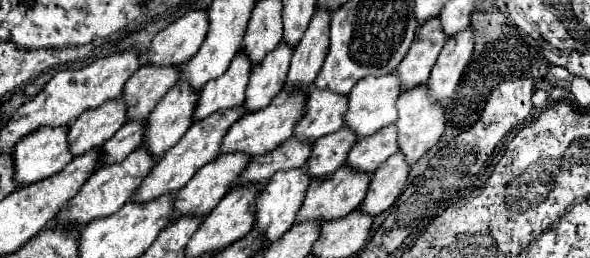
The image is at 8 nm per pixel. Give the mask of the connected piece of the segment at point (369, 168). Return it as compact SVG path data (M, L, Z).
M395 125L383 127L383 131L377 131L367 143L355 143L347 157L347 167L361 171L361 173L373 173L377 167L381 167L395 151L397 151L397 135Z

